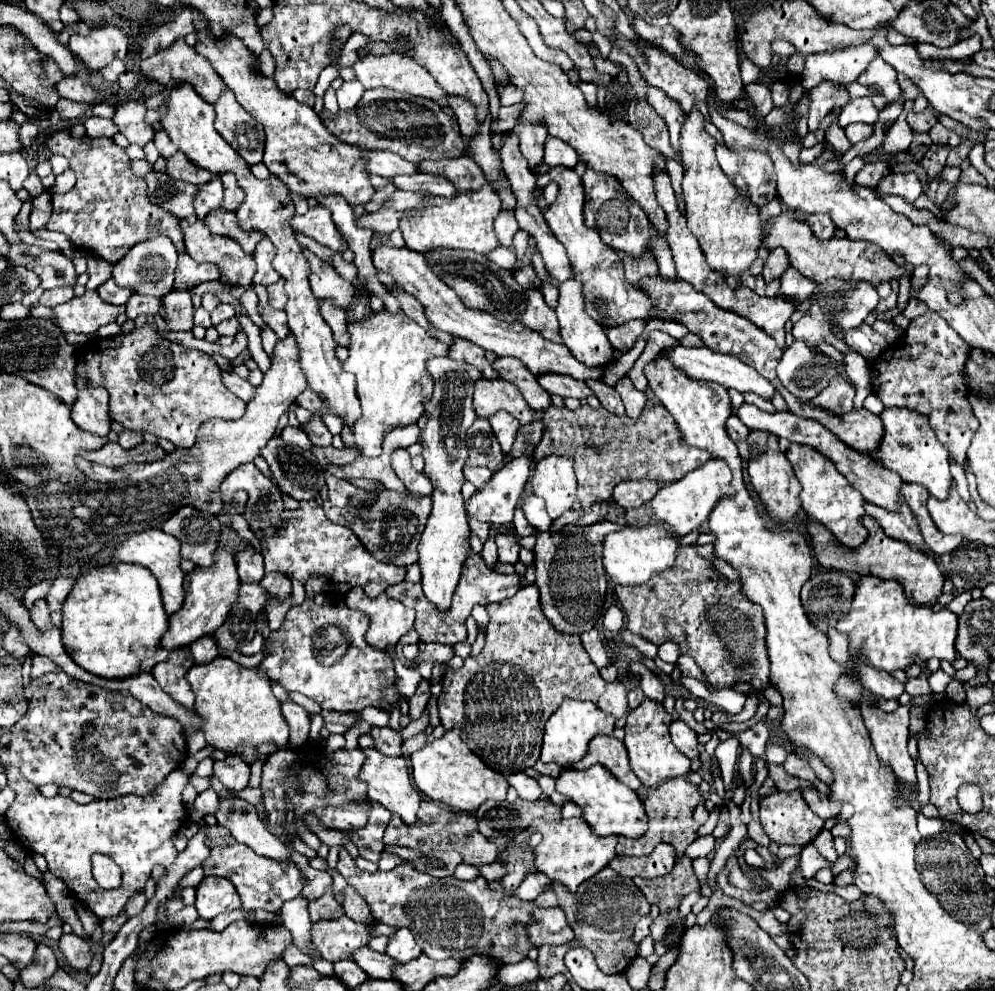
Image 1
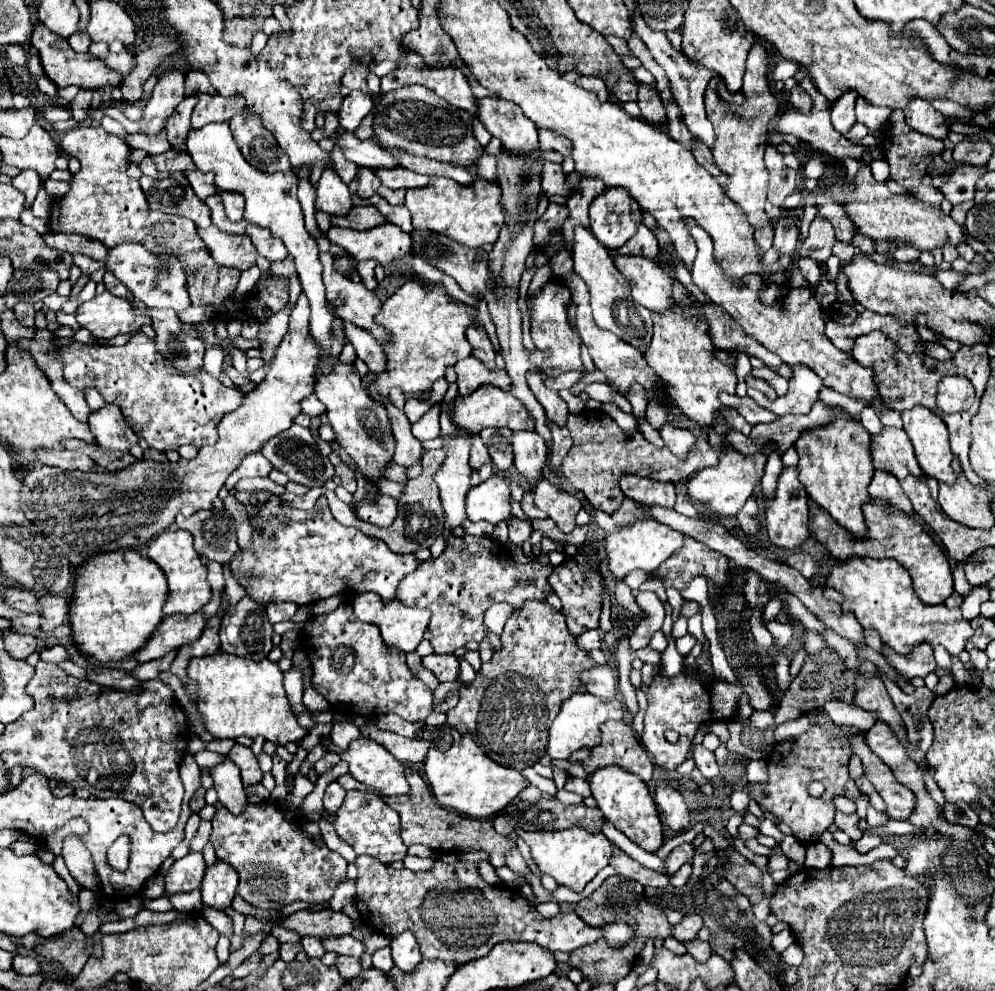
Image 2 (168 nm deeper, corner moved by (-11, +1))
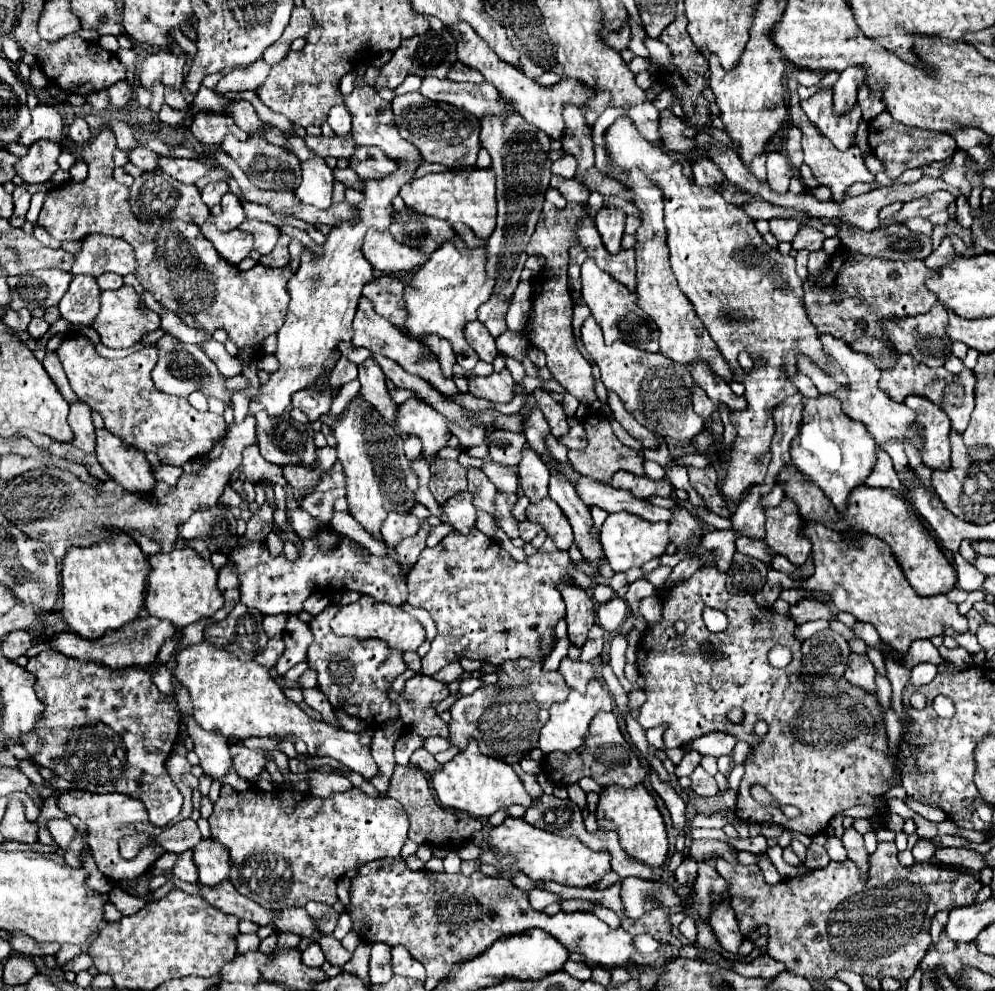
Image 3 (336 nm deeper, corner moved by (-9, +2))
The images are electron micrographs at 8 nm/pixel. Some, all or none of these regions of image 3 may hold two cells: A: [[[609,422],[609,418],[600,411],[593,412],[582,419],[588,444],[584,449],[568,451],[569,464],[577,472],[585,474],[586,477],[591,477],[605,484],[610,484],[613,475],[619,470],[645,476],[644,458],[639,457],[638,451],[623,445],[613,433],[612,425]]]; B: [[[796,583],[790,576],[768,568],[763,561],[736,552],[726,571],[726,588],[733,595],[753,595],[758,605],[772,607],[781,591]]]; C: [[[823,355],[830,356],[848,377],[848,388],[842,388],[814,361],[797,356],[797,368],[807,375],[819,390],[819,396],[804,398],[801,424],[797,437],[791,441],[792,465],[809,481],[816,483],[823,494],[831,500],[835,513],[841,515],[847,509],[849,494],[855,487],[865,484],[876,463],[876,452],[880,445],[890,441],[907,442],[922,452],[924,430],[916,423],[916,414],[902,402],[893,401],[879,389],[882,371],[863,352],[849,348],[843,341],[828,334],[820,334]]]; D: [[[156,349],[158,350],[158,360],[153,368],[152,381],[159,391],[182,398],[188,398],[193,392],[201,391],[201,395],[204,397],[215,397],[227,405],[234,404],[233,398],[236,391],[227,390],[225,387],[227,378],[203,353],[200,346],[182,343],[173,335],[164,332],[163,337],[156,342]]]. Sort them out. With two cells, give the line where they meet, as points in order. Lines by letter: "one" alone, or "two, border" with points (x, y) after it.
A: one
B: two, border (768, 568), (764, 583), (754, 596)
C: two, border (820, 394), (832, 394), (839, 401), (840, 408), (849, 416), (858, 420), (878, 446)
D: one

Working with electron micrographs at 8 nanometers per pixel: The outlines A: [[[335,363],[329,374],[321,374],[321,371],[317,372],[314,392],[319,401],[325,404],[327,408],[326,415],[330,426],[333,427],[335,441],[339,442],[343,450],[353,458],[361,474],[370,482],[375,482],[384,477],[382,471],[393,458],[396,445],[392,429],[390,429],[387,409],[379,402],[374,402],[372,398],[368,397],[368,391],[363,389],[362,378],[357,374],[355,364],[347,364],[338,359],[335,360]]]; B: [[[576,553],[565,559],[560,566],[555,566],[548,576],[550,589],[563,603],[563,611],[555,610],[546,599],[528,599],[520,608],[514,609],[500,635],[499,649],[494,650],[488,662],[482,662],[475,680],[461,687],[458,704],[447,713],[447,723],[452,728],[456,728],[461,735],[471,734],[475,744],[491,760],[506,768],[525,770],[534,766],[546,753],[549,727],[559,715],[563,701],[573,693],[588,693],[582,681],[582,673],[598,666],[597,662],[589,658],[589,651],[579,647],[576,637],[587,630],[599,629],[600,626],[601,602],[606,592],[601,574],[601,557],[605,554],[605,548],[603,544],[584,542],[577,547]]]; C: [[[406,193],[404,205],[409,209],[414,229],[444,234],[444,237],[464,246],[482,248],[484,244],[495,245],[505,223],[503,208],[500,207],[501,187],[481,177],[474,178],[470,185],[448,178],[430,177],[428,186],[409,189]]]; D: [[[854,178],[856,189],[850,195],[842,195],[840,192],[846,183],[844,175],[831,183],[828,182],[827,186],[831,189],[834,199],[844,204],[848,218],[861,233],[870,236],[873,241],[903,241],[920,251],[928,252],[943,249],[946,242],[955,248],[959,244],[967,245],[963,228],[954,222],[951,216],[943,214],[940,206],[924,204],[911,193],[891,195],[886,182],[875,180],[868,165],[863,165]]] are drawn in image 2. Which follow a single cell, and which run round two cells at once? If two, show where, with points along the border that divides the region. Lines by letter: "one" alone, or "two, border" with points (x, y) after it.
A: one
B: two, border (562, 612), (568, 630), (575, 637)
C: one
D: one

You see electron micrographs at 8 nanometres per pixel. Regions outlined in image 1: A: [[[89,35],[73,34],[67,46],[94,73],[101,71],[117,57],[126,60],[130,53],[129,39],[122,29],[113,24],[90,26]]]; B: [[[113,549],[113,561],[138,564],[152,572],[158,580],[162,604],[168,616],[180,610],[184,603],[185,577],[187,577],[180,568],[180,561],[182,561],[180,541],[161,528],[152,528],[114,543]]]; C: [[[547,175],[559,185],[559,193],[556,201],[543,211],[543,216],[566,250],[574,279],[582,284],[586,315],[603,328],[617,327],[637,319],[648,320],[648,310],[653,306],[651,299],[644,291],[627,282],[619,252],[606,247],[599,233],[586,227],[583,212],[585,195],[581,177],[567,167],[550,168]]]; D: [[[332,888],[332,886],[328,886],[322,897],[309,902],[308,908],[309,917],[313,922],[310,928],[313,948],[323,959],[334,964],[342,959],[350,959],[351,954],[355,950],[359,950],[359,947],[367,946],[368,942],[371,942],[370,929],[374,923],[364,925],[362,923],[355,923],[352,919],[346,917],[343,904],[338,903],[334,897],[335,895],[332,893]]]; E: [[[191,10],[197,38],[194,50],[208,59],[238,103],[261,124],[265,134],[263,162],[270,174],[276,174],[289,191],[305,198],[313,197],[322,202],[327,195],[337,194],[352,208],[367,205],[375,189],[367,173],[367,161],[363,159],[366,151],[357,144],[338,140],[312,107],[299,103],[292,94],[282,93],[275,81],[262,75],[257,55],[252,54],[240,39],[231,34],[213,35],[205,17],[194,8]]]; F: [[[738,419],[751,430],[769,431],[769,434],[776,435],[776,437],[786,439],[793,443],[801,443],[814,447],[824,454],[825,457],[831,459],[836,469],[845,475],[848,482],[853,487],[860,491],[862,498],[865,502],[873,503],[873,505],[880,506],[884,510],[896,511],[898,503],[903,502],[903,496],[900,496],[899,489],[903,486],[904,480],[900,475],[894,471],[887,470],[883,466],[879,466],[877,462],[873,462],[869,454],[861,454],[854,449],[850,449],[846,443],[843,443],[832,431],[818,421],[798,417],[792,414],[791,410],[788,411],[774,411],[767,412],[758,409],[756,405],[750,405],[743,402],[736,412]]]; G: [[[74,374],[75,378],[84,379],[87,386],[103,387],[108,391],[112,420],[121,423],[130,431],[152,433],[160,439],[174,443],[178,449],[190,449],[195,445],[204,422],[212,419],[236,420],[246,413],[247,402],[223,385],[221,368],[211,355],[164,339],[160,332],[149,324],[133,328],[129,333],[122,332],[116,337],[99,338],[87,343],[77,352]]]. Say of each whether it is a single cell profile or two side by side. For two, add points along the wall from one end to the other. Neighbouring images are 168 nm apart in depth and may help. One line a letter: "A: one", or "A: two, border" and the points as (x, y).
A: one
B: one
C: one
D: two, border (344, 916), (335, 919), (319, 919), (313, 922)
E: one
F: one
G: one

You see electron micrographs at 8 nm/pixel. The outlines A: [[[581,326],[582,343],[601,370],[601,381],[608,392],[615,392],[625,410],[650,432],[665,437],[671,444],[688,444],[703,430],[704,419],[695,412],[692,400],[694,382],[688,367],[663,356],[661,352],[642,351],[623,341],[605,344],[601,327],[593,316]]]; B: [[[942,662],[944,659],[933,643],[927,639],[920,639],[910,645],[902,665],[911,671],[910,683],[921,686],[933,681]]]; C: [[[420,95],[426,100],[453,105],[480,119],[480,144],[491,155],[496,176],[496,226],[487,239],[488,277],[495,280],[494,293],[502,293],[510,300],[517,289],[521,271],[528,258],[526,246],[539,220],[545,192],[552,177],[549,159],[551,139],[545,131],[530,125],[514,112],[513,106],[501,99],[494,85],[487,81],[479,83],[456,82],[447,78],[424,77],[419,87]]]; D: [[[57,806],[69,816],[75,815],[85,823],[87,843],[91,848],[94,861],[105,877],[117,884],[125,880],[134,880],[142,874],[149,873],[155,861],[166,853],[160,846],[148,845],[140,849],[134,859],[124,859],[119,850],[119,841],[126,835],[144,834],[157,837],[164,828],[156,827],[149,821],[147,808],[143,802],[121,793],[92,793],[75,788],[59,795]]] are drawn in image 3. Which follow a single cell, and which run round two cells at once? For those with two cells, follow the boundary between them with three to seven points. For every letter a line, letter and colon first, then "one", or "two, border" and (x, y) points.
A: one
B: two, border (938, 666), (932, 662), (924, 661), (918, 662), (909, 669)
C: two, border (513, 112), (486, 113), (481, 119)
D: one

